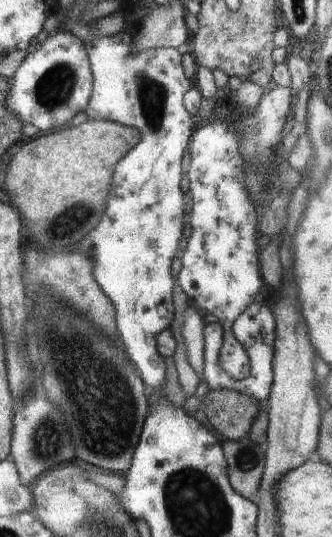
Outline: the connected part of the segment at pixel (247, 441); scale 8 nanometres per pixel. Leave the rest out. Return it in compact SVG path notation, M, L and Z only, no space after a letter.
M250 434L237 440L222 443L228 463L231 484L241 496L253 500L261 488L265 466L267 466L268 443L253 442Z

